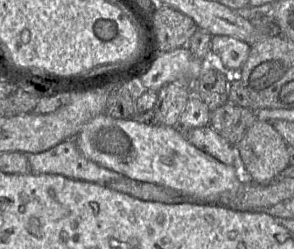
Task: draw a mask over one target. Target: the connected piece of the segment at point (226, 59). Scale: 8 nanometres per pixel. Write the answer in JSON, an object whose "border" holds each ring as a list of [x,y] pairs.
{"border":[[[214,35],[211,39],[210,59],[230,73],[238,73],[249,57],[249,44],[225,35]]]}

